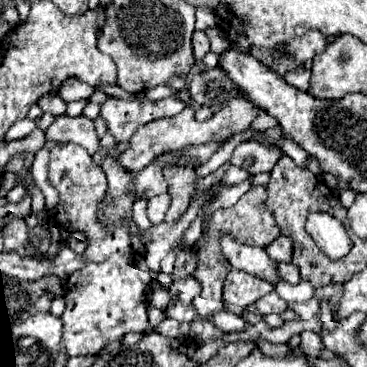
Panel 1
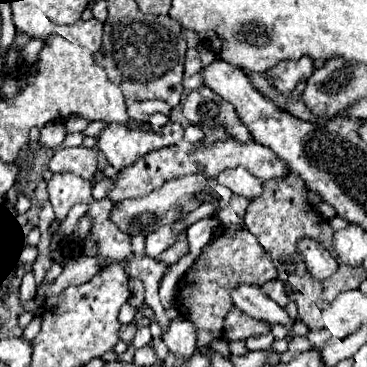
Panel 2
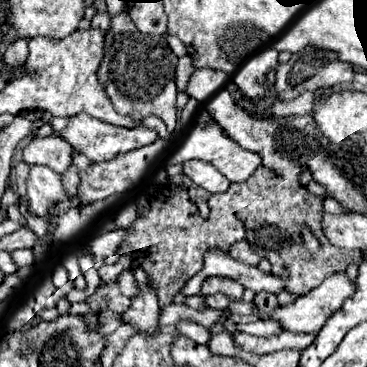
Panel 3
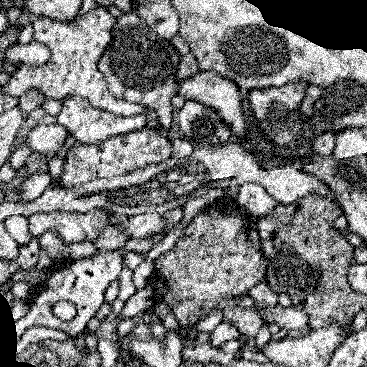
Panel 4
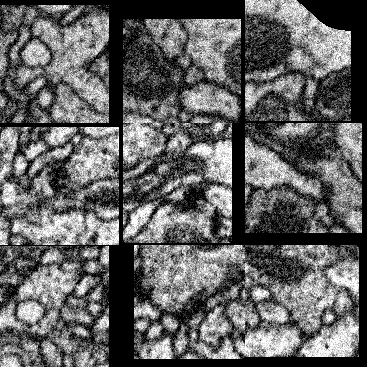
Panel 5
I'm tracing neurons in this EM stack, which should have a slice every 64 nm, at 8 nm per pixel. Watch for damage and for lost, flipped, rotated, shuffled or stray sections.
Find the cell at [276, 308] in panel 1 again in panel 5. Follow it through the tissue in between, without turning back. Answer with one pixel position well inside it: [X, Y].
[217, 326]

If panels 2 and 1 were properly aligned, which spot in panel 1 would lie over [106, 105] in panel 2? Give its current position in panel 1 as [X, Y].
[101, 74]

